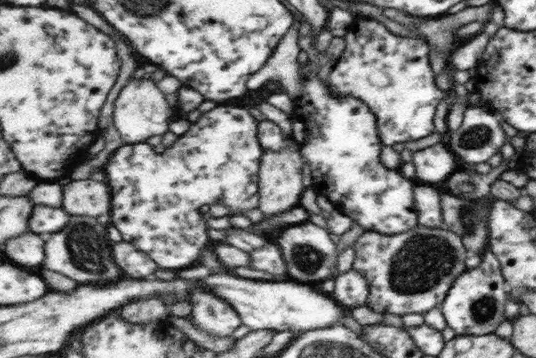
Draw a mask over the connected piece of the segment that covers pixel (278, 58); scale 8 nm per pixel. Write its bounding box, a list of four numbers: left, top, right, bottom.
[246,18,304,99]

